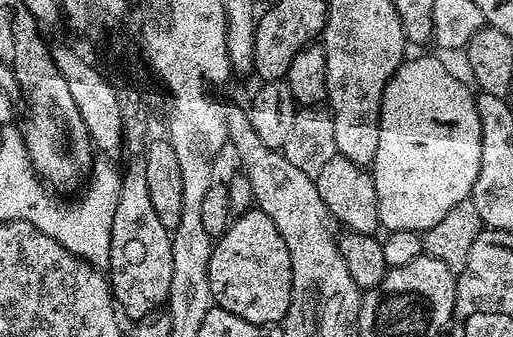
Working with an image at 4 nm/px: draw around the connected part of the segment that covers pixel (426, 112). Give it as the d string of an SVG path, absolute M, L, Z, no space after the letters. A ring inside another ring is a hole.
M436 57L410 59L403 59L388 86L384 86L380 106L380 142L376 142L372 175L380 206L380 225L386 232L428 231L448 214L448 210L452 210L452 206L470 199L470 191L480 174L482 143L475 93L470 93Z

